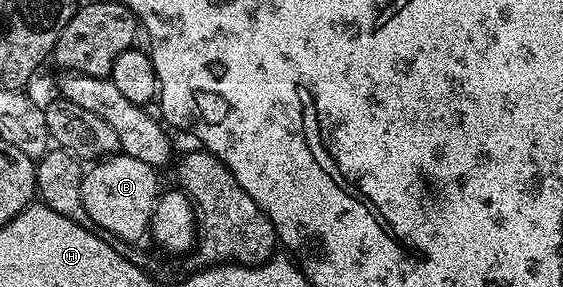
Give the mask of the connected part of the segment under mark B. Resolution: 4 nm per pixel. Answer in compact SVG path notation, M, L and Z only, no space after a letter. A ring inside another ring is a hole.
M122 153L112 154L94 165L84 172L78 184L78 202L82 214L87 215L92 226L103 229L101 231L108 236L113 235L129 243L141 240L150 230L159 198L158 172L149 164Z

